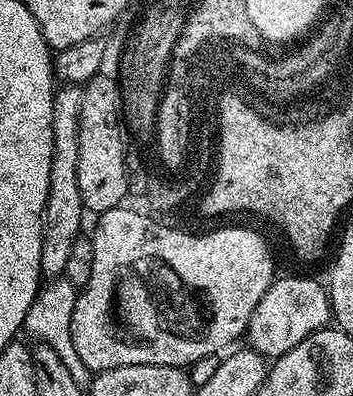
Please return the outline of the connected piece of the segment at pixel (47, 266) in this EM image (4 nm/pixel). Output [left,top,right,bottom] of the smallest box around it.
[41,85,85,279]

